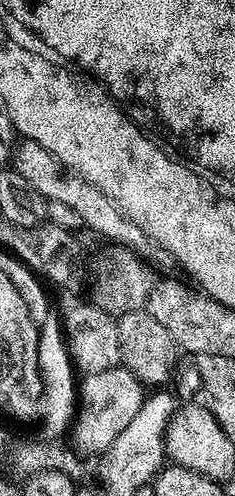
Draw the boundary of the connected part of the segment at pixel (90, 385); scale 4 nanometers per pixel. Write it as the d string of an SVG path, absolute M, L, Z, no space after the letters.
M116 367L86 374L77 385L77 408L69 428L70 448L79 455L102 454L103 450L111 446L113 439L117 439L117 435L129 427L133 415L137 415L144 400L144 386L128 369Z

